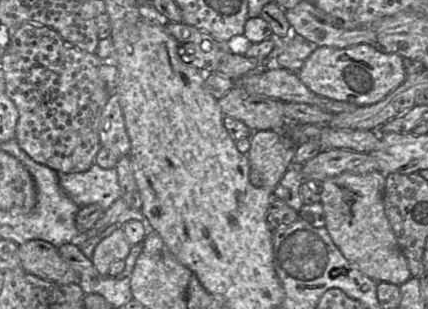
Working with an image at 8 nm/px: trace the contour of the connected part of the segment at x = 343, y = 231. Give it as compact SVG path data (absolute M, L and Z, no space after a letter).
M379 171L366 175L345 172L322 181L320 203L325 213L325 228L343 256L368 277L379 282L388 282L400 286L411 278L412 275L407 259L399 247L384 211L385 186L386 176Z

